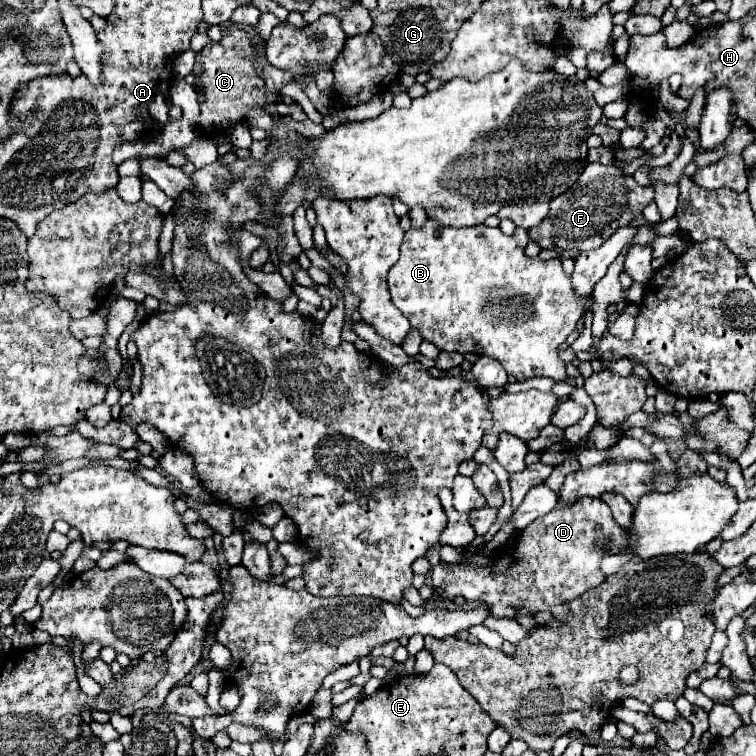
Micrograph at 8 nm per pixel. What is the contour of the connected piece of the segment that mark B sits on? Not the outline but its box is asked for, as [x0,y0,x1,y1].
[387,220,587,382]

